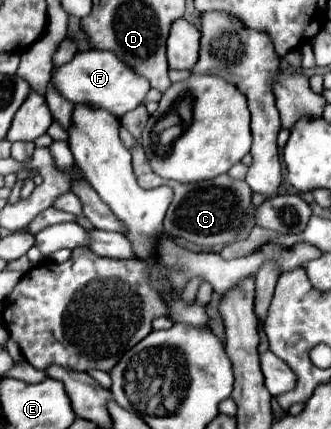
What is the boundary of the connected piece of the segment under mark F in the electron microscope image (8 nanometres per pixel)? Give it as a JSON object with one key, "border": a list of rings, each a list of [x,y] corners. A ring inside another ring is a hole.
{"border":[[[97,49],[75,53],[75,57],[69,63],[53,69],[51,81],[57,93],[61,93],[61,97],[65,97],[67,101],[75,105],[83,103],[93,109],[105,109],[117,119],[121,119],[127,111],[141,105],[149,91],[147,81],[143,81],[143,77],[139,77],[129,65],[123,65],[123,61],[113,57],[111,51]]]}

